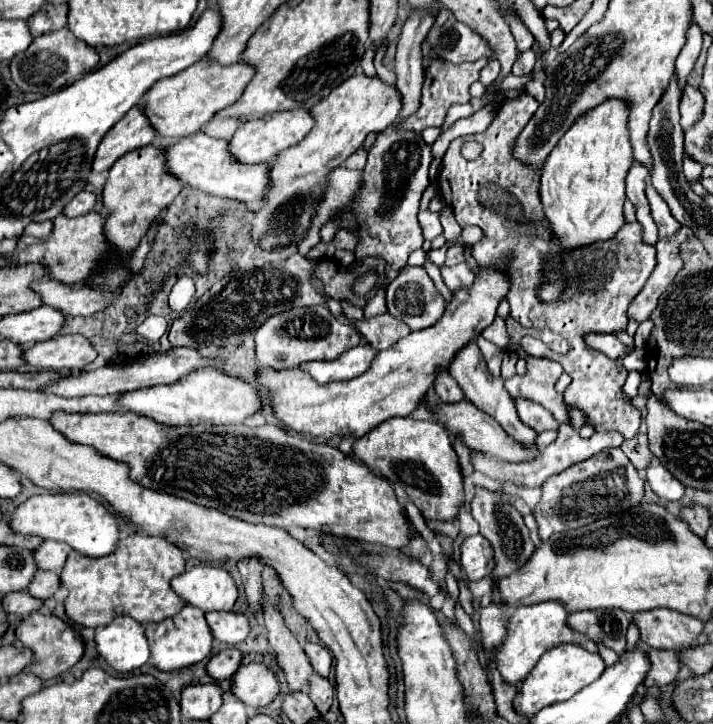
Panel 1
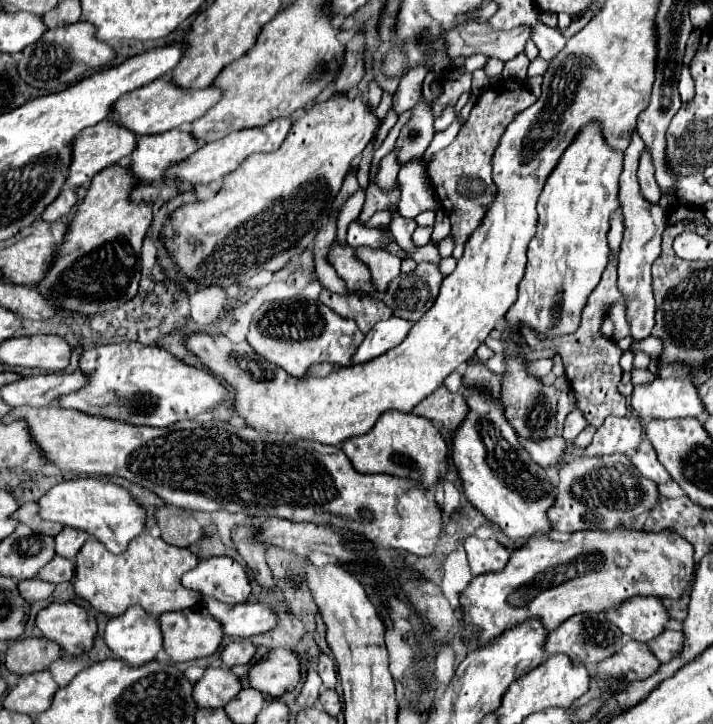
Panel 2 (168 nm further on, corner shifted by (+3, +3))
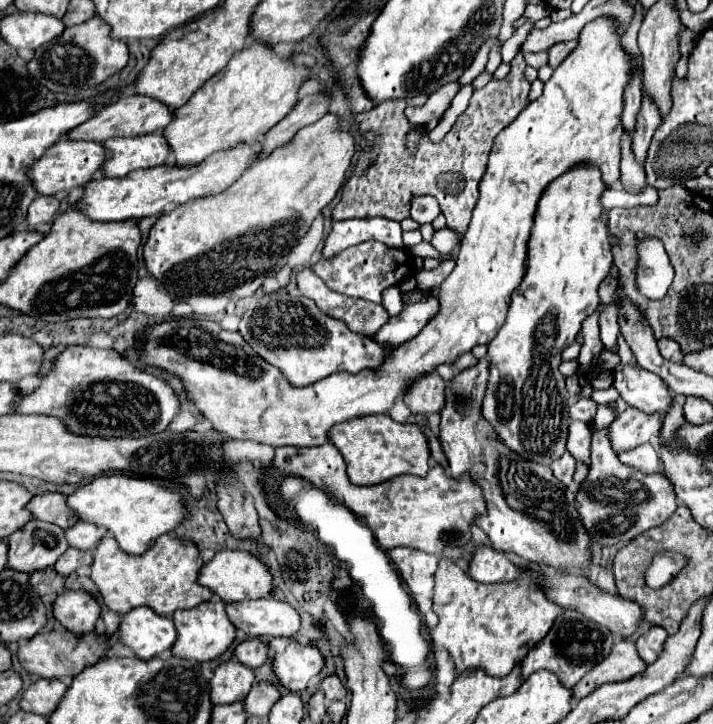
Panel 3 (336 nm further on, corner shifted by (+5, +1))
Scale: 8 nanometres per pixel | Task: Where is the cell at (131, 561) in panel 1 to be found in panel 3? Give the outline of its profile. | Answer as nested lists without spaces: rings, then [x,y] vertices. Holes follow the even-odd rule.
[[[107,535],[99,543],[93,555],[91,579],[97,583],[105,605],[115,613],[127,613],[133,607],[147,605],[159,615],[173,615],[177,609],[191,609],[203,601],[209,601],[213,591],[197,583],[203,557],[195,543],[183,543],[175,535],[161,535],[157,543],[143,555],[125,555],[117,547],[117,541]]]

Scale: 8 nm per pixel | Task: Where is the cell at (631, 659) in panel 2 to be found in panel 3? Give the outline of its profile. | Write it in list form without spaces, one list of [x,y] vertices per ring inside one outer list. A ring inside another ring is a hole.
[[[619,641],[613,645],[613,651],[593,667],[571,691],[573,699],[583,699],[589,695],[589,691],[595,691],[597,687],[605,683],[617,683],[617,681],[627,681],[629,677],[645,671],[645,663],[637,655],[635,643],[633,641]]]

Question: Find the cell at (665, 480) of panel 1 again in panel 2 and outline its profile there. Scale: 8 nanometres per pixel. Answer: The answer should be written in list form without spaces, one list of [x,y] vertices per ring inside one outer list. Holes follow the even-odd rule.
[[[637,449],[637,451],[631,455],[631,461],[633,461],[633,465],[641,471],[643,477],[647,477],[647,479],[651,479],[651,481],[657,481],[657,485],[667,483],[667,481],[671,479],[671,475],[669,475],[669,473],[665,471],[665,467],[659,463],[659,459],[657,459],[657,455],[655,455],[653,449],[649,449],[649,451]]]

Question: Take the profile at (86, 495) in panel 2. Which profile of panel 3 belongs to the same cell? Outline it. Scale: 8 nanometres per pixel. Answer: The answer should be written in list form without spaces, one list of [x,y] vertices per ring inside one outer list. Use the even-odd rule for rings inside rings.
[[[109,473],[85,487],[79,487],[73,495],[69,495],[69,507],[79,515],[79,519],[107,527],[119,547],[125,553],[135,555],[145,553],[157,537],[177,529],[189,515],[181,493],[125,473]]]

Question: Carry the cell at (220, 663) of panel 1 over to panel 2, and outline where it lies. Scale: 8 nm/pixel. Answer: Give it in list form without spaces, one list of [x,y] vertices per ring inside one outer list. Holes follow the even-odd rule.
[[[233,641],[221,651],[221,661],[225,667],[233,665],[247,665],[255,655],[255,645],[251,641]]]

